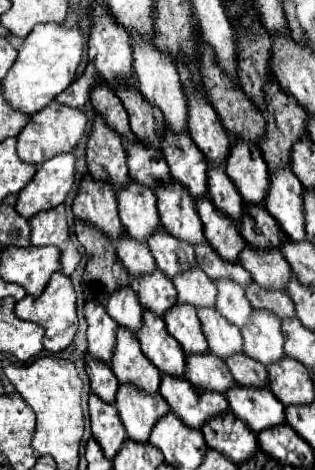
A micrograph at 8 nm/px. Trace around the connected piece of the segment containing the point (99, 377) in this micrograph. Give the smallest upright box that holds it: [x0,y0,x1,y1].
[85,352,119,404]

